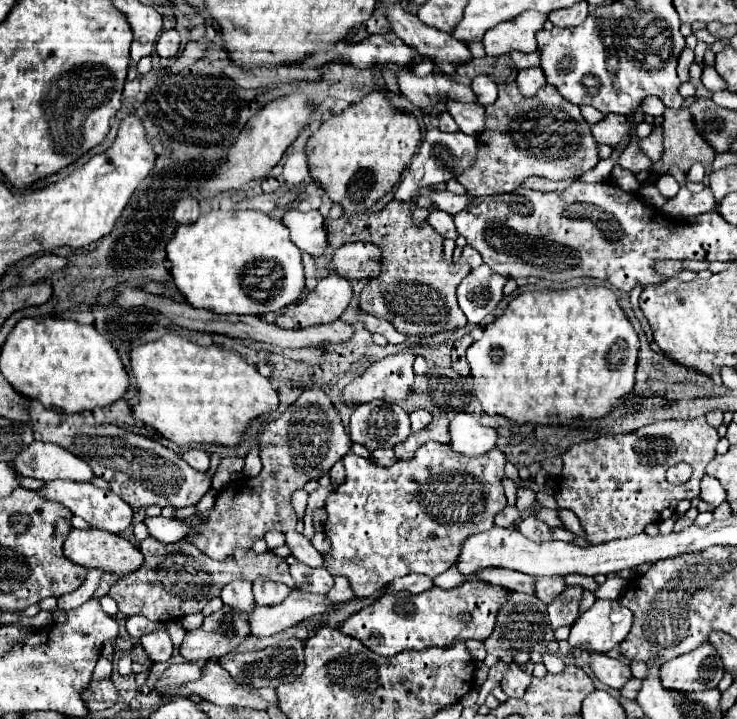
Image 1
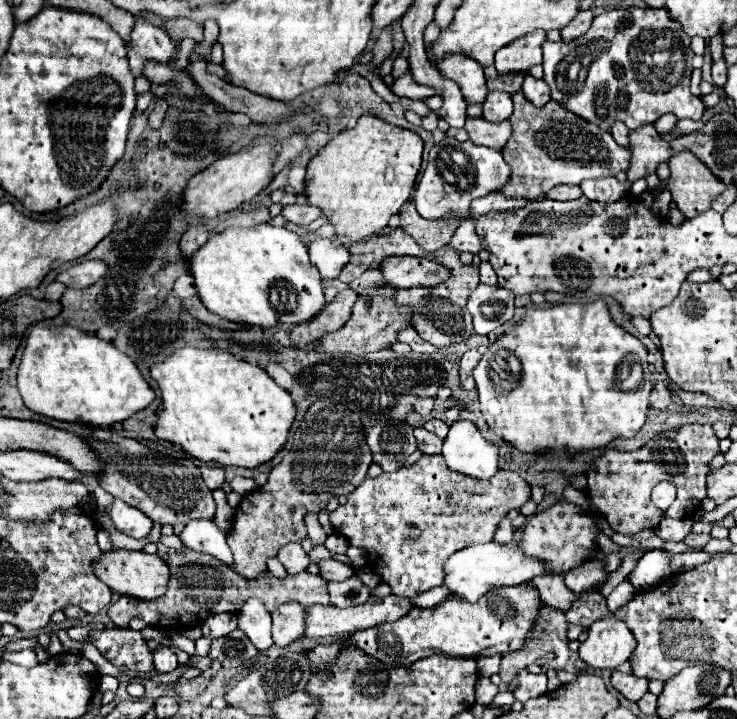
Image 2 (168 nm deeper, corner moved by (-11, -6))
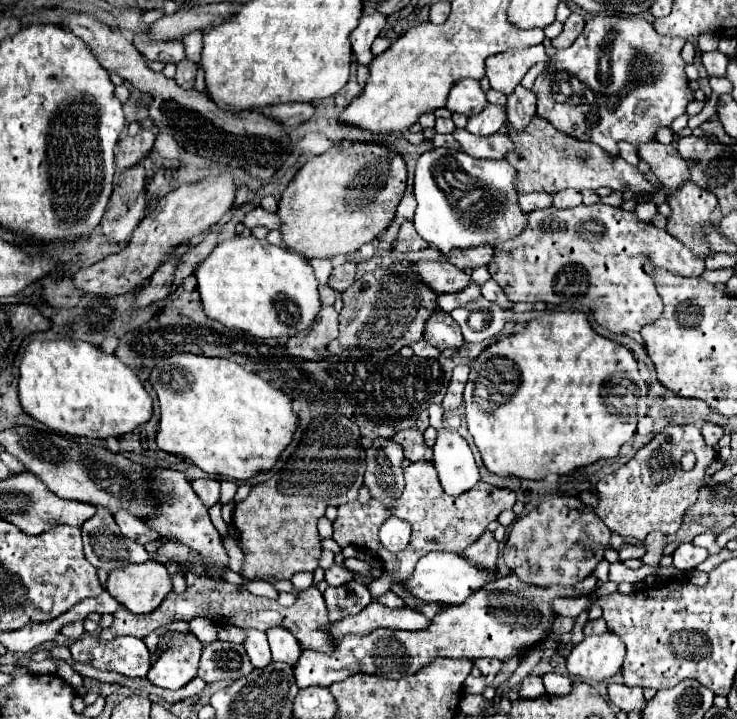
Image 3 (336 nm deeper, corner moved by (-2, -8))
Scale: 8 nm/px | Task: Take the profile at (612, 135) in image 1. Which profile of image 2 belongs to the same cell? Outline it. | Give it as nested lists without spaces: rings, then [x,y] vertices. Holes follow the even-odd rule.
[[[642,125],[642,129],[630,131],[628,139],[628,149],[632,153],[632,165],[628,169],[630,181],[636,181],[646,173],[656,171],[658,163],[668,161],[672,157],[668,143],[658,135],[654,125]]]

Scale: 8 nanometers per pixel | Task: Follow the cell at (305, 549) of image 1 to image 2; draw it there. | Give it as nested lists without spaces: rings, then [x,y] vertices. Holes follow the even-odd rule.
[[[336,559],[318,561],[318,567],[320,567],[320,577],[324,577],[326,581],[344,581],[354,575],[352,567],[348,567],[346,563],[340,563]]]

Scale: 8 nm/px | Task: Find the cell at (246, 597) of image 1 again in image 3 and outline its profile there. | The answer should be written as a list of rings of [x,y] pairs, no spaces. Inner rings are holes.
[[[245,629],[247,641],[245,641],[245,651],[253,663],[255,669],[263,669],[271,663],[271,651],[267,643],[267,635],[257,629]]]

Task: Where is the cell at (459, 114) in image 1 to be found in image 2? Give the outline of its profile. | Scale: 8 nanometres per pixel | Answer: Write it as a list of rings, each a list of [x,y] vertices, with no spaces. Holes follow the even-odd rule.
[[[468,117],[464,129],[468,131],[472,143],[484,145],[484,147],[490,147],[490,149],[496,149],[496,151],[500,151],[506,145],[506,141],[508,141],[508,137],[512,133],[510,121],[490,123],[490,121],[482,119],[482,117],[480,119]]]

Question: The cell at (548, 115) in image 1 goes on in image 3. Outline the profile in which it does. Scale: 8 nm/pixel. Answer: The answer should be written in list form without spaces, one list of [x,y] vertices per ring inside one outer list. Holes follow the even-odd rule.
[[[535,115],[523,133],[509,133],[515,151],[509,153],[505,159],[517,169],[517,187],[521,191],[563,191],[563,189],[599,189],[609,187],[611,191],[631,191],[631,193],[657,193],[659,187],[651,185],[637,167],[629,165],[621,157],[609,159],[603,149],[593,143],[581,143],[567,135],[561,135],[551,123],[543,121],[543,117]],[[529,127],[535,127],[531,133]]]

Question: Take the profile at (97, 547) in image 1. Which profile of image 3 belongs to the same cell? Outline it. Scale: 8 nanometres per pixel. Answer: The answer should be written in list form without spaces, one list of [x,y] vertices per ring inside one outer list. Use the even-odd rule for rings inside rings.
[[[133,563],[129,567],[111,571],[105,589],[119,599],[125,609],[143,615],[161,605],[165,595],[171,591],[171,577],[161,563]]]

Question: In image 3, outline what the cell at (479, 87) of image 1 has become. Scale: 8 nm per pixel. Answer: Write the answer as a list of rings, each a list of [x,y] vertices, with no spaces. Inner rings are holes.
[[[487,105],[487,109],[479,115],[469,117],[467,123],[467,131],[471,131],[473,135],[493,135],[497,133],[501,127],[505,125],[505,109],[501,105]]]

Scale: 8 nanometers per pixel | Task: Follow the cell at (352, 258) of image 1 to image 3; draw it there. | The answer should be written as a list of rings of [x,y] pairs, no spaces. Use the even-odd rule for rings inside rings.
[[[419,261],[413,265],[415,273],[439,293],[457,293],[471,283],[471,275],[449,261]]]

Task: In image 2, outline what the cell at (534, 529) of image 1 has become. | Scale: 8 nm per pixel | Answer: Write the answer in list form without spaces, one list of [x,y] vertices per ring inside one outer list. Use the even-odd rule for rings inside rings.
[[[558,501],[546,511],[534,513],[528,517],[526,527],[524,527],[522,547],[528,555],[546,561],[548,569],[552,569],[554,573],[566,573],[592,557],[590,549],[594,545],[594,537],[598,531],[600,529],[582,507],[568,501]]]

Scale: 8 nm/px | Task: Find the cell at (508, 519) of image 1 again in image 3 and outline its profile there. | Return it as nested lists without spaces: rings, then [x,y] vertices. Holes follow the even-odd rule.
[[[485,531],[479,541],[475,541],[467,551],[463,551],[465,559],[471,559],[471,563],[479,563],[479,567],[489,567],[489,571],[495,571],[497,563],[497,547],[499,543],[493,539],[493,533]]]

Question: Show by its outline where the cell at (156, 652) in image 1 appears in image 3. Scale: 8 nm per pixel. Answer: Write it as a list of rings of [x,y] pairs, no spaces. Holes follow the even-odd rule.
[[[170,632],[167,638],[181,638],[181,649],[165,651],[155,663],[155,667],[151,667],[151,671],[147,673],[147,679],[157,687],[181,689],[183,685],[187,685],[191,679],[197,677],[201,643],[192,633]],[[189,673],[191,679],[185,679],[189,677]]]

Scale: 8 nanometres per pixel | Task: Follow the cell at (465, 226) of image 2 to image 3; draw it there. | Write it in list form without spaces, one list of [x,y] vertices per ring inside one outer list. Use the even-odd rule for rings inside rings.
[[[481,245],[481,247],[473,247],[473,249],[465,249],[465,251],[453,251],[451,257],[447,257],[447,261],[451,261],[453,265],[457,265],[459,269],[475,269],[481,265],[489,265],[493,261],[493,247],[491,245]]]

